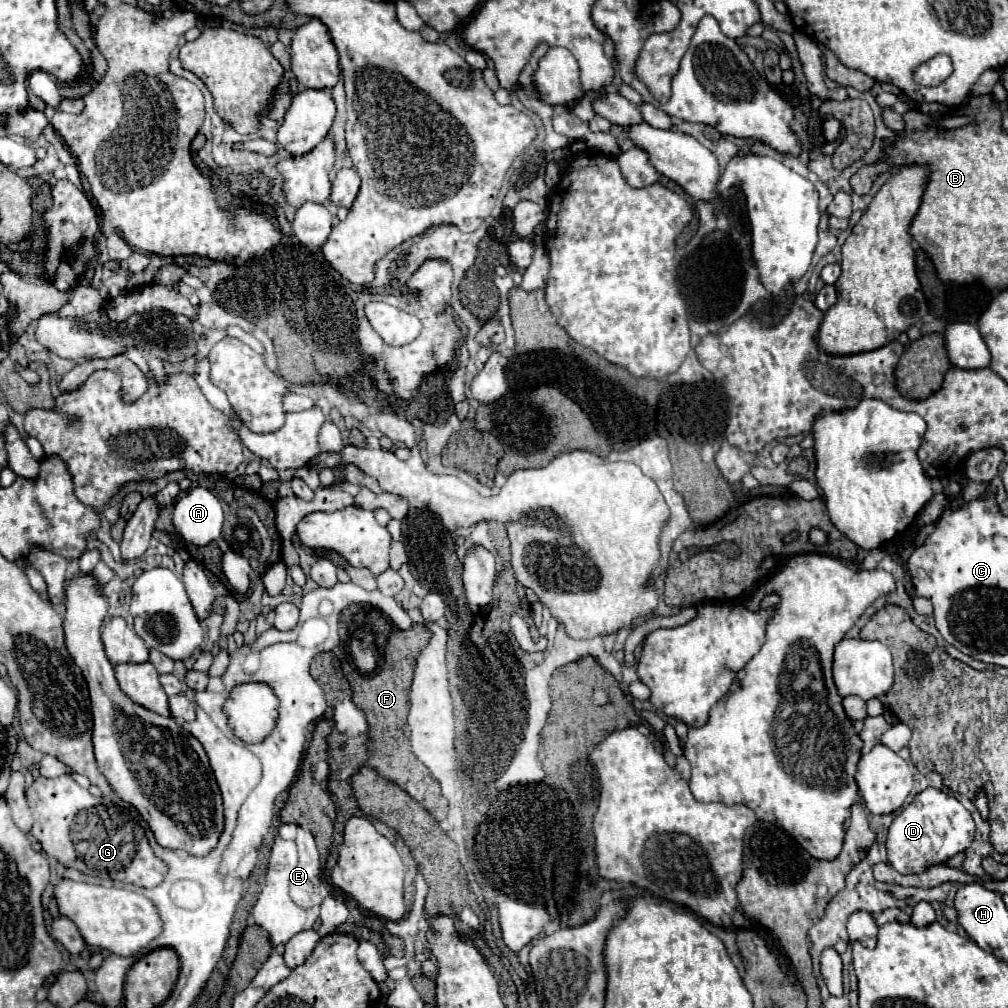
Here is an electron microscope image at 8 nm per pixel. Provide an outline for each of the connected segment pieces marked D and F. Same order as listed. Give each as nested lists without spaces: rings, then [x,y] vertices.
[[[941,789],[921,791],[891,823],[887,835],[887,857],[899,873],[919,873],[933,863],[945,863],[949,857],[963,853],[975,835],[975,823],[969,811]]]
[[[414,624],[411,629],[395,629],[383,649],[383,667],[375,675],[361,675],[349,663],[343,663],[343,673],[353,689],[353,703],[365,711],[369,723],[369,759],[367,765],[375,769],[383,779],[399,785],[407,791],[421,807],[425,807],[437,821],[447,817],[447,799],[441,795],[439,783],[423,767],[409,745],[407,735],[407,711],[409,711],[409,689],[413,679],[417,655],[429,643],[431,631],[424,624]]]

